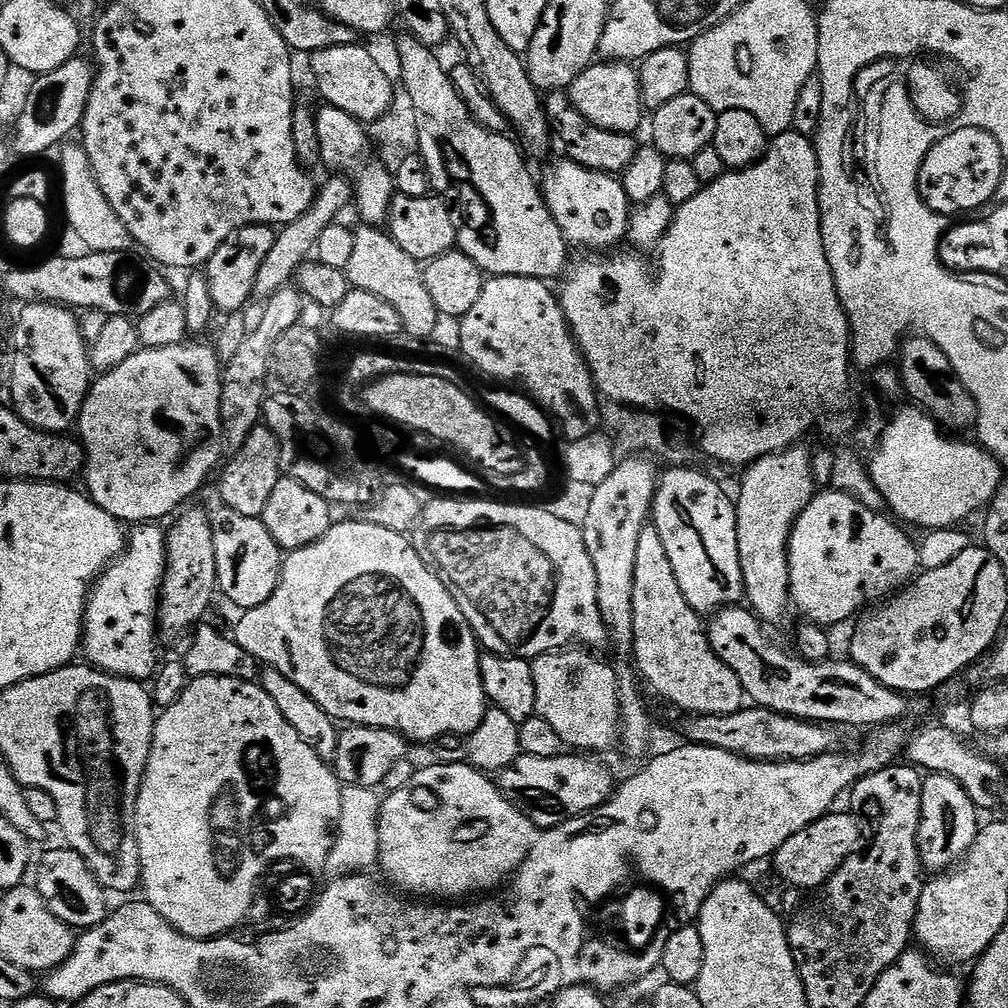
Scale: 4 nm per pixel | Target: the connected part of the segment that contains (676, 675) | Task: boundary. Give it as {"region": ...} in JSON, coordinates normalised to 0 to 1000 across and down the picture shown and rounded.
{"region":[[[641,522],[633,534],[627,646],[630,662],[641,683],[643,678],[644,685],[653,693],[676,702],[679,708],[724,708],[739,701],[738,682],[732,677],[728,665],[708,649],[695,608],[688,606],[685,597],[677,593],[673,573],[669,573],[665,553],[661,551],[661,542],[657,542],[657,534],[649,522]]]}

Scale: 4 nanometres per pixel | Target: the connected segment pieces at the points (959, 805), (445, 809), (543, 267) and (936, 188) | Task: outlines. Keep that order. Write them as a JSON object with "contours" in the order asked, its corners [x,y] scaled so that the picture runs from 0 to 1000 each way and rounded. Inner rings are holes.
{"contours":[[[[928,768],[917,770],[915,808],[911,815],[911,843],[917,860],[922,866],[932,867],[941,864],[959,849],[962,839],[966,839],[966,831],[972,826],[974,820],[974,813],[971,813],[968,809],[970,809],[968,798],[962,792],[962,788],[958,788],[958,784],[954,784],[954,780],[950,780],[950,776],[946,776],[946,772]]],[[[464,756],[429,758],[414,764],[399,784],[380,791],[375,861],[398,881],[398,886],[410,885],[413,891],[436,891],[440,895],[467,890],[467,885],[484,887],[518,859],[534,822],[484,774]]],[[[404,34],[398,36],[393,44],[393,52],[397,55],[395,79],[411,97],[417,147],[415,153],[423,161],[430,188],[444,200],[452,225],[452,246],[462,251],[485,275],[525,274],[541,280],[559,275],[565,262],[565,243],[542,204],[537,184],[533,176],[532,179],[528,176],[528,171],[520,160],[521,152],[517,144],[507,134],[487,131],[474,122],[456,96],[452,79],[444,76],[439,62],[433,57],[434,53],[415,38]]],[[[970,126],[946,128],[937,138],[929,140],[912,169],[917,194],[927,207],[949,213],[955,205],[981,201],[989,190],[993,175],[998,170],[990,139]]]]}

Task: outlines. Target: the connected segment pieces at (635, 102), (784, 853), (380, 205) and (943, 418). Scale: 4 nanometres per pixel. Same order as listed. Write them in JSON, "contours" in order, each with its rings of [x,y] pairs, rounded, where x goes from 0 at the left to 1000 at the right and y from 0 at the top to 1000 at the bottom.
{"contours":[[[[599,60],[588,62],[584,67],[577,69],[573,77],[562,88],[567,104],[581,121],[589,121],[597,129],[606,131],[634,132],[635,122],[640,122],[641,108],[637,89],[635,88],[635,72],[626,63],[617,60]]],[[[826,804],[813,813],[809,813],[804,819],[800,819],[800,823],[792,823],[792,827],[780,831],[780,835],[776,835],[776,839],[772,839],[768,850],[770,865],[786,881],[810,881],[809,883],[813,883],[820,878],[821,872],[835,859],[835,855],[839,855],[839,851],[843,851],[843,847],[850,844],[854,837],[855,818],[852,813],[844,805]]],[[[321,105],[313,112],[315,125],[315,142],[319,144],[317,163],[325,166],[329,173],[340,172],[349,180],[351,207],[358,214],[360,221],[365,224],[377,224],[384,219],[385,209],[391,193],[391,175],[383,167],[377,157],[369,156],[371,147],[365,144],[365,135],[361,132],[362,124],[352,119],[343,109],[335,109]]],[[[905,331],[900,334],[892,342],[891,345],[891,368],[893,370],[893,379],[898,390],[902,389],[906,393],[908,400],[916,405],[921,412],[926,413],[930,421],[937,427],[948,427],[944,425],[960,425],[963,426],[967,422],[969,415],[968,400],[963,391],[958,387],[958,383],[954,383],[954,379],[946,371],[946,367],[942,363],[942,355],[938,355],[938,351],[935,351],[935,347],[931,347],[931,343],[927,343],[927,339],[923,339],[923,335],[912,331]]]]}

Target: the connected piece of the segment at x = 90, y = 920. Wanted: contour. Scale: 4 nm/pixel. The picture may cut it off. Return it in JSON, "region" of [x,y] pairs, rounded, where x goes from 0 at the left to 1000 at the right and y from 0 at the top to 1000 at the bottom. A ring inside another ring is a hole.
{"region":[[[66,839],[51,841],[47,842],[49,845],[41,853],[39,850],[38,860],[35,862],[37,865],[34,880],[48,896],[49,903],[68,921],[72,923],[95,921],[109,904],[105,883],[97,875],[97,871],[91,866],[86,855],[72,841]],[[39,857],[40,862],[38,862]]]}

